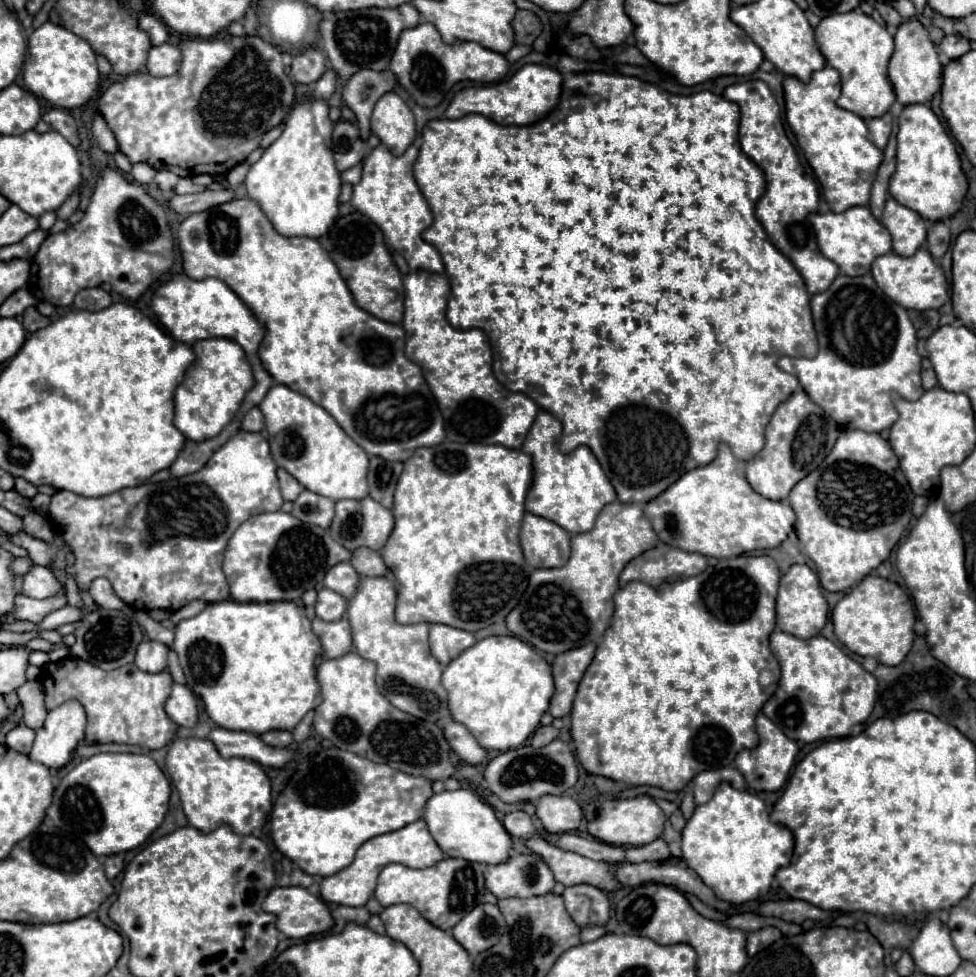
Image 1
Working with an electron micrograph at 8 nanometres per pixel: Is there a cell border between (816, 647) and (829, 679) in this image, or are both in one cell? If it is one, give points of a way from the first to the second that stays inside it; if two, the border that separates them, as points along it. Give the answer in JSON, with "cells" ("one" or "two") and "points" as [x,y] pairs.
{"cells":"one","points":[[822,674]]}

